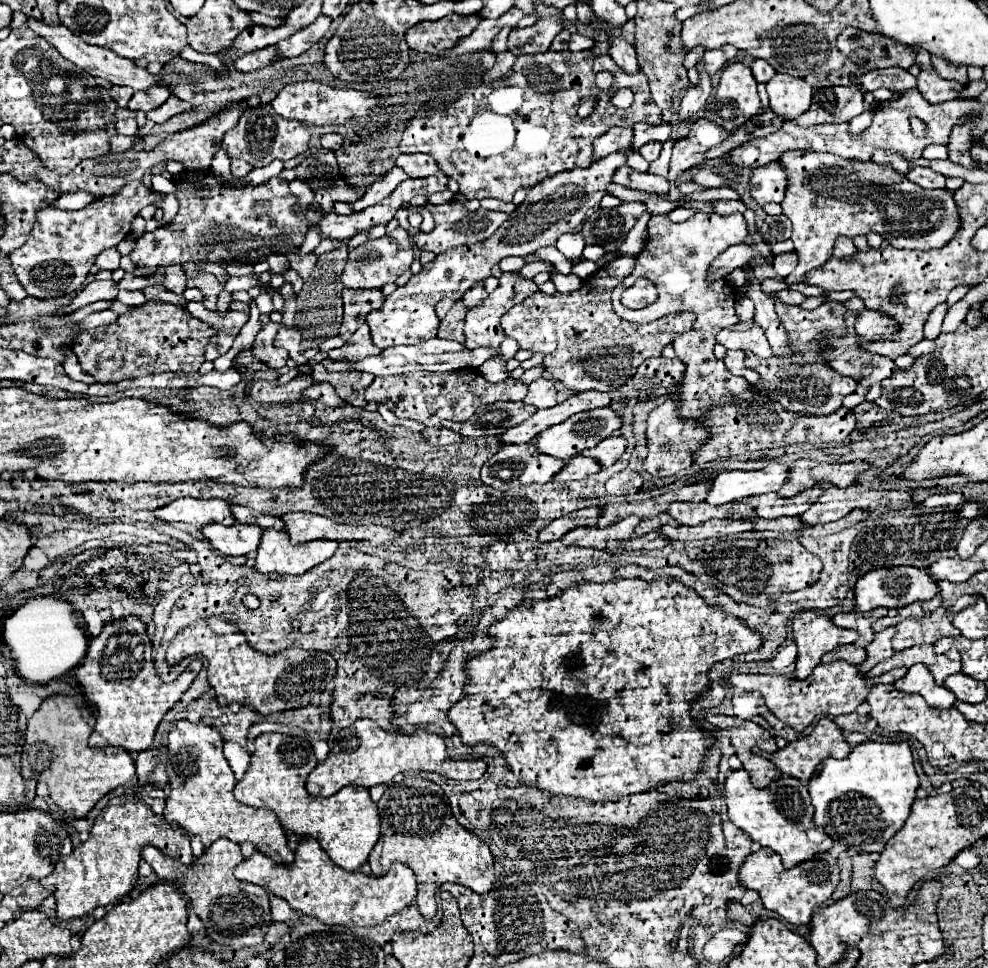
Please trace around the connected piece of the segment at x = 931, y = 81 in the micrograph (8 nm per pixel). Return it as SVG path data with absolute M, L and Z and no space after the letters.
M912 48L912 50L916 52L914 62L920 66L920 74L918 74L920 94L932 104L940 104L940 102L958 98L958 94L964 90L964 86L958 82L952 82L952 80L942 80L930 64L930 54L924 52L922 48Z

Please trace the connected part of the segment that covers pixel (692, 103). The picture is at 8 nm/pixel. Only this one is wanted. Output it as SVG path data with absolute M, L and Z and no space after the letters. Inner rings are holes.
M696 64L698 72L700 72L700 84L698 86L690 86L682 98L682 108L680 108L680 118L686 122L690 120L692 116L696 116L708 102L708 96L710 96L710 90L712 90L712 82L710 82L710 76L708 72L704 72L704 68L700 68Z

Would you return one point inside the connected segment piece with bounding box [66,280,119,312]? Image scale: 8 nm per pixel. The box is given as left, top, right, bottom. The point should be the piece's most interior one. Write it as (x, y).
(97, 290)

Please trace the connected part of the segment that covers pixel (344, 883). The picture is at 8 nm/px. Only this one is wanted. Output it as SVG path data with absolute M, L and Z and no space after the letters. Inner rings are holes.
M310 836L300 838L294 850L294 862L290 866L276 864L256 848L248 860L234 868L234 876L266 888L266 892L272 892L274 896L282 896L296 912L304 912L326 924L342 924L348 928L376 926L384 922L386 916L410 906L416 898L416 878L406 864L392 864L388 874L382 878L366 876L360 870L348 872L336 866L320 848L318 840Z

